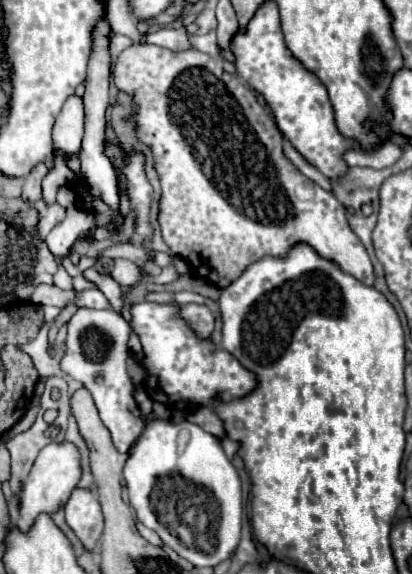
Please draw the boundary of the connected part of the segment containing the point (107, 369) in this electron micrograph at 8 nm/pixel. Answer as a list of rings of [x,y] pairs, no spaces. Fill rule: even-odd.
[[[80,308],[68,322],[66,352],[60,360],[62,372],[82,382],[92,394],[100,418],[110,430],[112,440],[120,452],[128,452],[128,448],[144,430],[144,420],[134,400],[134,386],[126,370],[126,360],[130,358],[128,338],[130,326],[118,312]]]

